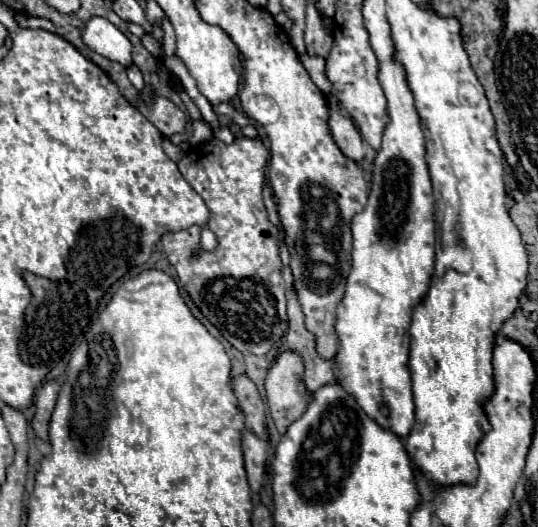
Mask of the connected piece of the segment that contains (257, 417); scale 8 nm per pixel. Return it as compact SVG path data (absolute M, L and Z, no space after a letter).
M242 374L242 376L232 378L232 390L244 412L246 428L260 438L268 438L268 434L264 430L264 404L256 390L256 384L246 374Z

